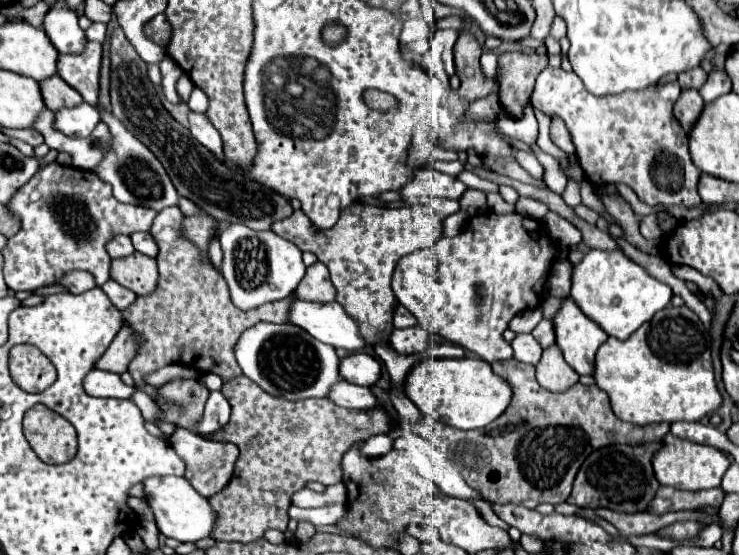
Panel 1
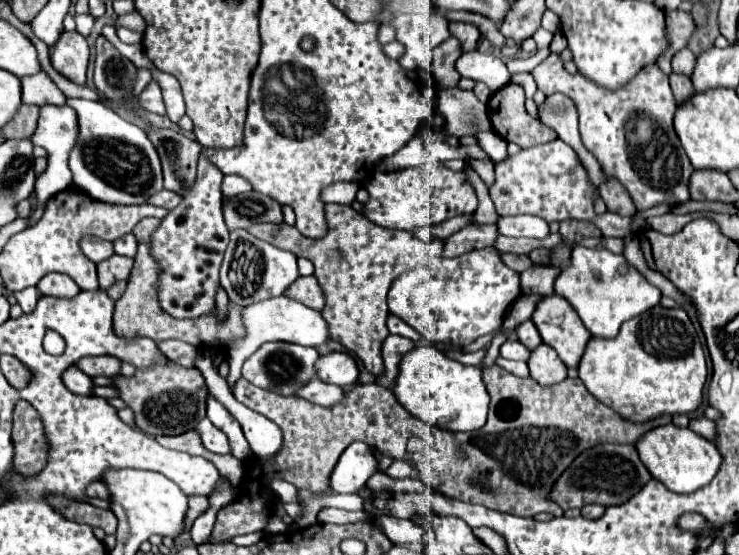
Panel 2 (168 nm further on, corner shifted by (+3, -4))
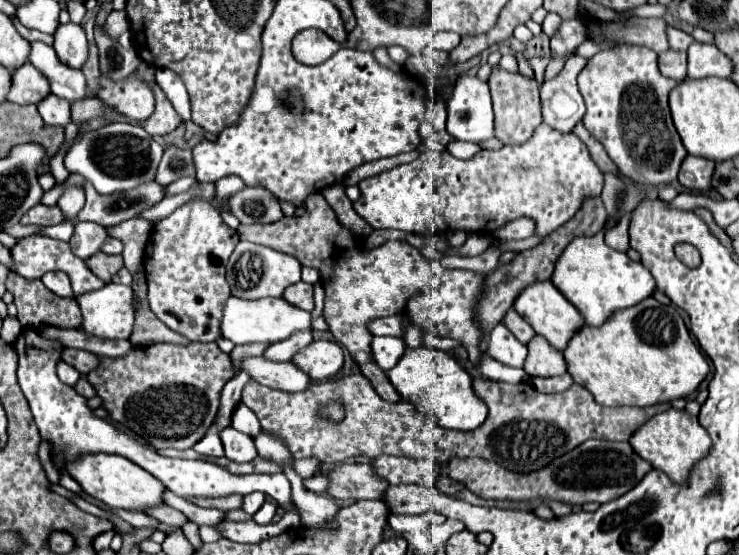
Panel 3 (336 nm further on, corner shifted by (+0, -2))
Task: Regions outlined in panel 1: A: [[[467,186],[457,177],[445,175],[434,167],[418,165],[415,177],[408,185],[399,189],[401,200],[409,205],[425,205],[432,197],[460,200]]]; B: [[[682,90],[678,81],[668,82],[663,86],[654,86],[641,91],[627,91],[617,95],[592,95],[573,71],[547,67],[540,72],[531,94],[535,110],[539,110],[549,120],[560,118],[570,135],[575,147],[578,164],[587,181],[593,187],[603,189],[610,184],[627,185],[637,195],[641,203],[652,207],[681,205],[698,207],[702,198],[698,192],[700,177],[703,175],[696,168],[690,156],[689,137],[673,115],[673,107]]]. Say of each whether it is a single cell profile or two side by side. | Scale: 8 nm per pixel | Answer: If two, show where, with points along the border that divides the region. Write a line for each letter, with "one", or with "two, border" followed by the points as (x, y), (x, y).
A: one
B: one

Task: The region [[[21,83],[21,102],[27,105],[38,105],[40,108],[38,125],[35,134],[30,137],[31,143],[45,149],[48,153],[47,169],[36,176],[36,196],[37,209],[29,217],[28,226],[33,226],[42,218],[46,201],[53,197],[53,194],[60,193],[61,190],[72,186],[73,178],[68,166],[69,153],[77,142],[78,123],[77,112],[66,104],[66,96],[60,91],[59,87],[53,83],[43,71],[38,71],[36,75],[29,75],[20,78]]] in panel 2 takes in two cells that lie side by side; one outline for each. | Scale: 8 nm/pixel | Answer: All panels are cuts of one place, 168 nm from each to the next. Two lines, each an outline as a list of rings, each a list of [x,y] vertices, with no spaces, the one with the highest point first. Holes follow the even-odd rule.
[[[43,71],[20,78],[21,102],[27,105],[66,105],[66,96]]]
[[[42,105],[40,107],[37,129],[35,134],[30,137],[31,143],[38,145],[45,149],[48,153],[47,169],[36,176],[36,196],[37,196],[37,209],[35,213],[29,217],[27,221],[28,226],[33,226],[42,218],[46,201],[53,197],[53,194],[60,193],[61,190],[68,189],[72,186],[73,178],[68,166],[69,153],[72,152],[73,146],[77,142],[78,136],[78,123],[77,112],[72,107],[66,105]]]

